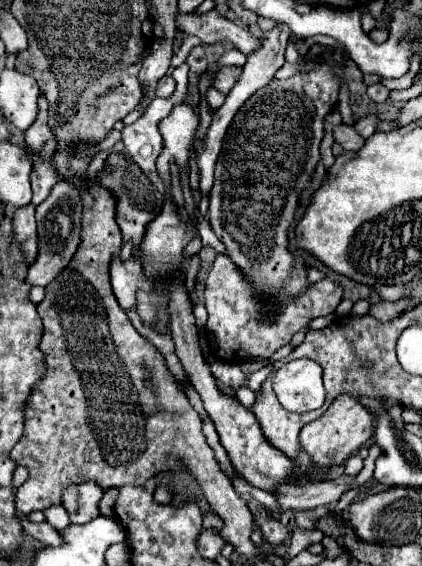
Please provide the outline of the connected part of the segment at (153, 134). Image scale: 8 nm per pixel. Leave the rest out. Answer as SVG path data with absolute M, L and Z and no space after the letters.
M187 63L179 65L179 67L172 73L172 77L177 81L177 89L175 89L175 93L173 93L171 97L167 97L167 99L163 99L163 97L153 99L153 101L149 103L147 111L143 113L143 117L139 117L133 125L127 125L127 127L121 131L127 153L129 153L131 159L143 169L143 173L147 173L147 177L151 177L153 183L161 183L161 177L159 177L159 173L157 173L157 165L155 165L155 161L157 161L157 157L159 157L161 151L163 151L163 137L161 137L157 125L159 125L159 121L161 121L163 117L167 117L167 113L171 113L171 109L173 109L181 99L187 97L187 73L189 73Z

